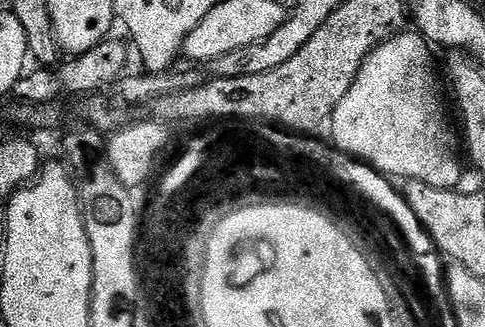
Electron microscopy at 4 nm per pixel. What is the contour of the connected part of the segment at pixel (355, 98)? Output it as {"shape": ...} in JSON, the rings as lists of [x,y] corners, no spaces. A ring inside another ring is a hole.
{"shape":[[[404,31],[390,37],[383,45],[371,50],[365,59],[353,87],[341,99],[329,122],[334,148],[378,169],[388,178],[403,177],[407,181],[429,183],[429,187],[454,189],[464,166],[459,165],[459,153],[455,150],[457,133],[447,122],[443,110],[443,97],[439,94],[439,81],[435,78],[435,65],[431,62],[432,50],[415,31]]]}

